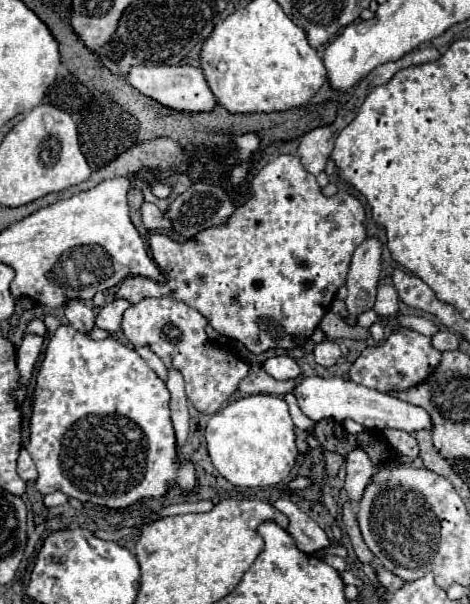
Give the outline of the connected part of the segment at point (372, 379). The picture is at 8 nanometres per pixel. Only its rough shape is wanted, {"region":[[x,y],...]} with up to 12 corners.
{"region":[[399,328],[365,348],[349,380],[381,392],[423,384],[441,362],[431,338]]}

